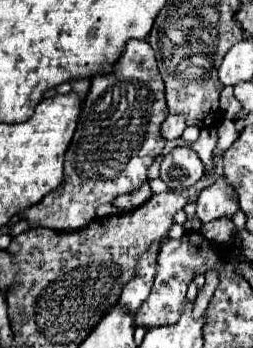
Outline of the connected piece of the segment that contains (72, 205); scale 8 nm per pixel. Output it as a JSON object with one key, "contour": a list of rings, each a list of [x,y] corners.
{"contour":[[[134,38],[128,40],[122,56],[110,66],[110,72],[102,72],[96,74],[96,78],[92,78],[92,88],[124,88],[124,90],[122,96],[118,94],[118,98],[110,98],[110,102],[106,102],[104,98],[102,102],[100,100],[94,102],[98,106],[92,106],[92,112],[90,108],[84,108],[88,112],[78,124],[64,156],[64,182],[54,192],[46,194],[38,204],[20,210],[20,216],[34,228],[44,226],[58,232],[74,232],[86,228],[96,218],[98,206],[114,202],[122,194],[132,194],[148,180],[146,172],[150,164],[156,160],[156,156],[162,154],[162,148],[166,146],[166,140],[160,136],[160,126],[168,114],[164,98],[164,82],[158,72],[154,50],[146,40],[134,40]]]}

